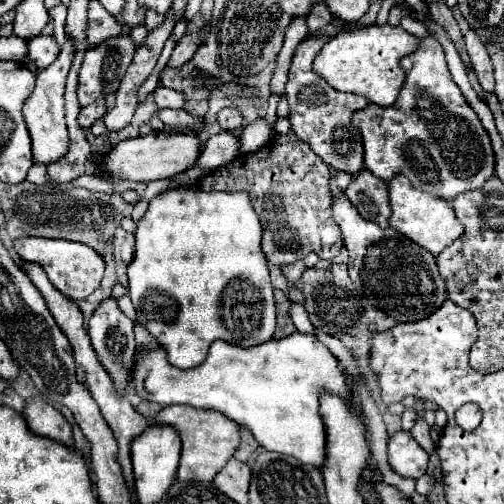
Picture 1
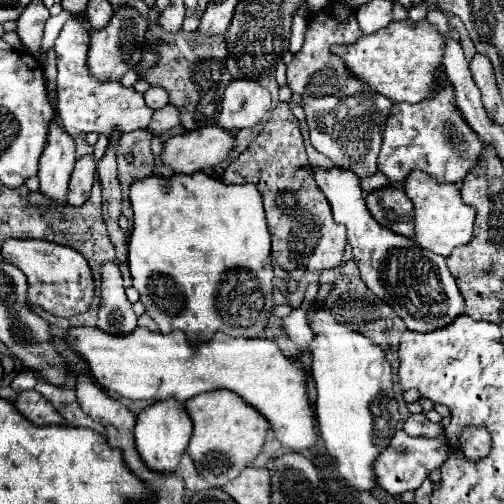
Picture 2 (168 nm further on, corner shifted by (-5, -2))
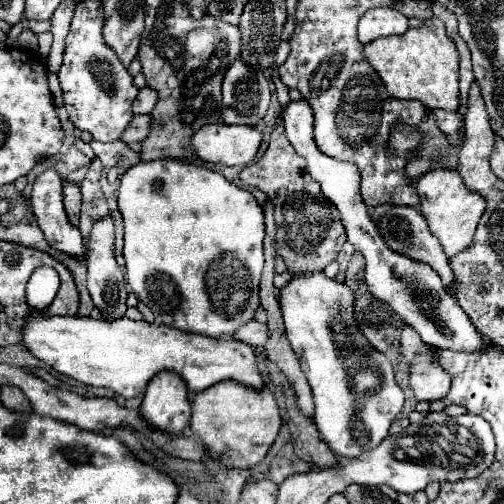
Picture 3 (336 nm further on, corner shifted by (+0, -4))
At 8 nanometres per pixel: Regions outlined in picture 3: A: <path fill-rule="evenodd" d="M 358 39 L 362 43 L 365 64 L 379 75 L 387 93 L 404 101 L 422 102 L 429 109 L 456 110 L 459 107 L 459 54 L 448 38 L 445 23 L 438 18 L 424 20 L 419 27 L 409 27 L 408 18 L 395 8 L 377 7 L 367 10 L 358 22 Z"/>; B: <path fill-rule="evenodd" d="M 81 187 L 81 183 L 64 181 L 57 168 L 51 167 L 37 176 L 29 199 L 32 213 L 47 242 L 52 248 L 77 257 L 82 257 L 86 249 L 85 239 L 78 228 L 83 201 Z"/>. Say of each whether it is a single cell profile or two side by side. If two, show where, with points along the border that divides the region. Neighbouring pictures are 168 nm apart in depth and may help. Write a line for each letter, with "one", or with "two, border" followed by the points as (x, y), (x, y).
A: two, border (409, 28), (403, 33), (384, 35), (362, 43)
B: two, border (64, 181), (62, 186), (64, 211), (69, 221), (77, 225)

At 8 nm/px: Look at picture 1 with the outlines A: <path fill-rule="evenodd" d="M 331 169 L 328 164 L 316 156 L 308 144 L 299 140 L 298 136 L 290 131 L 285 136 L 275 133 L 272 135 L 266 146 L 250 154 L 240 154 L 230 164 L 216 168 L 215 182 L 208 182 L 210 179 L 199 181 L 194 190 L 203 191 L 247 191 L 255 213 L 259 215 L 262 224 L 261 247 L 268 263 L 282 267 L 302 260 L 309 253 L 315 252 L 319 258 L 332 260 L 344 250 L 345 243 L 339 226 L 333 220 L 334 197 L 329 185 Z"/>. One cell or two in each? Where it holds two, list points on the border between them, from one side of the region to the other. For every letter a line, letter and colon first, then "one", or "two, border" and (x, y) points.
A: one

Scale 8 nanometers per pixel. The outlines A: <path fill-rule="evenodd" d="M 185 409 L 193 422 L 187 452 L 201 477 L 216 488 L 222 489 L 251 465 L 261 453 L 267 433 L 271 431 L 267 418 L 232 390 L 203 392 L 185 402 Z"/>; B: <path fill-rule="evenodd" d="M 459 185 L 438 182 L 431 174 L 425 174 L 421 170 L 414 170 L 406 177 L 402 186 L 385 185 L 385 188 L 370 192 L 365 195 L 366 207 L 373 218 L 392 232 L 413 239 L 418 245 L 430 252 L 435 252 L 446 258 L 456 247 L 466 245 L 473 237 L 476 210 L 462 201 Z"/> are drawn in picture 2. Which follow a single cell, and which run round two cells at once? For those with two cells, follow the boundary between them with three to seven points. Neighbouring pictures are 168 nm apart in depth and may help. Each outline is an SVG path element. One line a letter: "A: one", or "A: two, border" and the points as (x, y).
A: one
B: two, border (402, 186), (412, 205), (413, 238)

